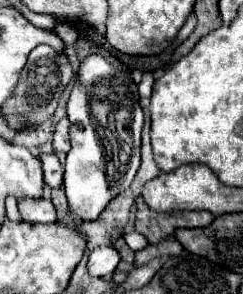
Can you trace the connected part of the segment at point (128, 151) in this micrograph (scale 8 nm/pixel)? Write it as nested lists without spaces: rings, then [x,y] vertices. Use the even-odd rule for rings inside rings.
[[[92,53],[88,55],[78,69],[76,83],[72,87],[68,99],[68,119],[70,119],[70,141],[72,149],[66,157],[64,171],[64,187],[72,213],[82,221],[98,219],[98,215],[106,209],[106,205],[124,193],[138,167],[140,167],[140,131],[144,123],[144,113],[138,103],[138,85],[132,81],[128,69],[114,67],[106,57]]]

